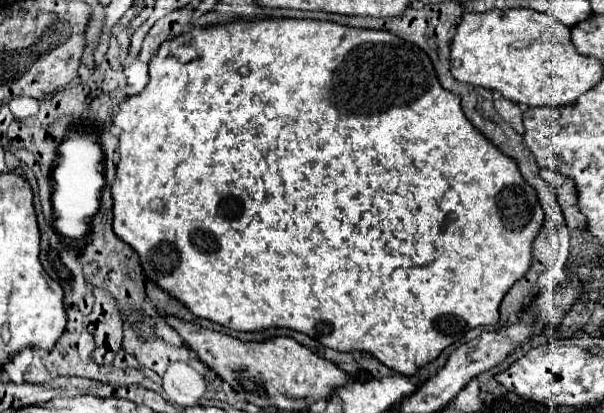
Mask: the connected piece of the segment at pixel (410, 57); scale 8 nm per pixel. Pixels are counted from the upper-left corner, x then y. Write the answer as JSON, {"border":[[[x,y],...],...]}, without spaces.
{"border":[[[263,18],[263,20],[231,20],[231,22],[221,22],[215,26],[195,26],[189,32],[183,32],[171,40],[165,40],[157,52],[157,56],[149,62],[149,74],[151,80],[145,86],[141,94],[129,96],[125,100],[125,106],[119,106],[119,112],[113,116],[115,126],[119,126],[123,132],[119,136],[119,164],[117,164],[117,174],[115,182],[111,186],[113,192],[113,230],[115,234],[133,246],[139,256],[141,256],[141,266],[145,274],[157,282],[163,290],[173,294],[177,300],[181,300],[195,316],[213,320],[217,324],[223,324],[233,330],[243,330],[243,332],[255,332],[255,330],[265,330],[271,326],[283,326],[291,328],[297,332],[303,332],[315,340],[319,340],[323,346],[341,350],[341,352],[367,352],[373,354],[381,364],[387,368],[413,376],[419,366],[425,366],[433,362],[447,346],[453,342],[461,340],[465,332],[477,328],[477,326],[491,326],[499,322],[499,304],[507,290],[529,270],[531,264],[531,244],[537,236],[537,230],[543,224],[543,208],[539,204],[539,198],[535,194],[535,188],[527,184],[527,180],[519,174],[517,162],[513,158],[507,158],[493,142],[483,138],[469,122],[467,116],[463,114],[461,108],[461,98],[457,94],[451,94],[445,90],[435,74],[435,68],[431,64],[431,58],[411,42],[403,42],[397,34],[391,34],[387,30],[371,30],[371,28],[351,28],[343,26],[337,22],[325,22],[325,20],[297,20],[297,18]]]}

